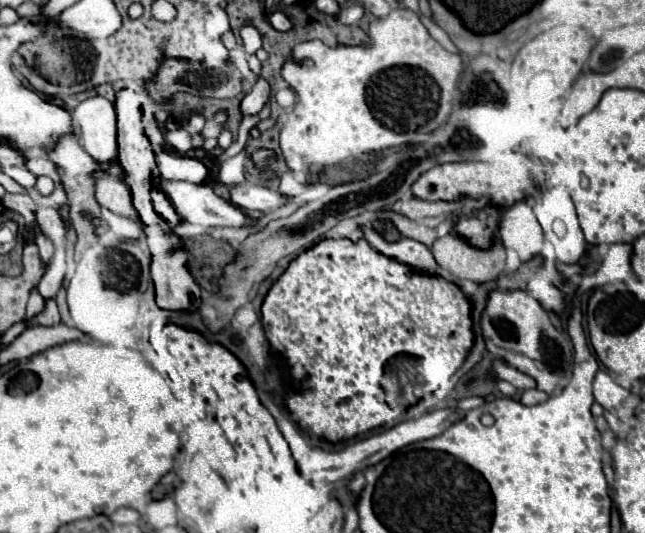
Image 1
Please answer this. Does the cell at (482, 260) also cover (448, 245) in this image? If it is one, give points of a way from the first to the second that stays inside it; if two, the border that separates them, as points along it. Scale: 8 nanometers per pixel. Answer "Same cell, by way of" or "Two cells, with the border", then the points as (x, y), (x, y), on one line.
Same cell, by way of (465, 249)

